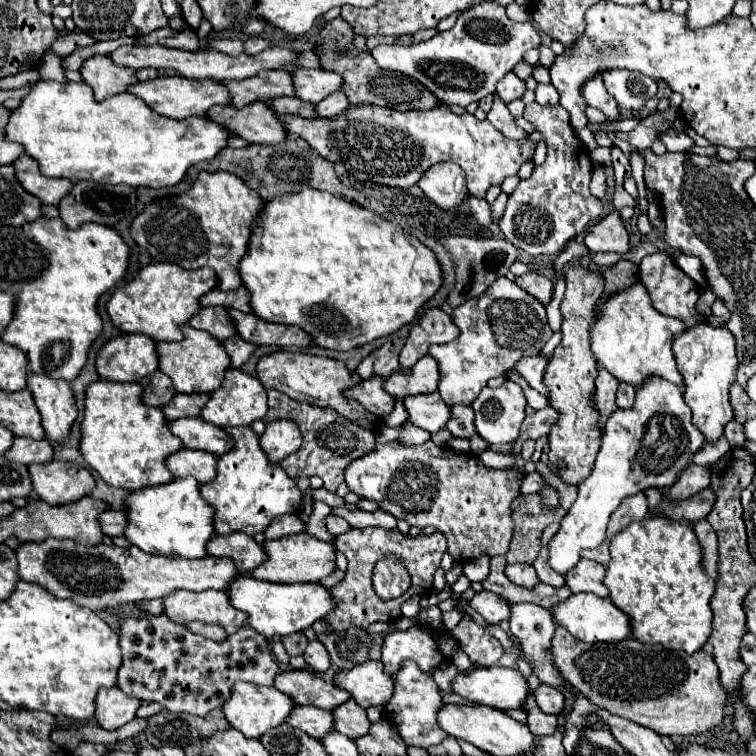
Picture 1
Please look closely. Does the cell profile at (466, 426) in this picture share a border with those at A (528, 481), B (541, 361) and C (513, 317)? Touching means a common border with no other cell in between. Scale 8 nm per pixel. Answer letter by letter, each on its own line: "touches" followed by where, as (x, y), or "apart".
A: apart
B: apart
C: touches (460, 404)

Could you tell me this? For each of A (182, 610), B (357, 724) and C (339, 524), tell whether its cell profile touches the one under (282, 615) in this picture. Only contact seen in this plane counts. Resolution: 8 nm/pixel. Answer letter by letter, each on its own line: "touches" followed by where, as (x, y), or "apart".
A: touches (235, 607)
B: apart
C: apart

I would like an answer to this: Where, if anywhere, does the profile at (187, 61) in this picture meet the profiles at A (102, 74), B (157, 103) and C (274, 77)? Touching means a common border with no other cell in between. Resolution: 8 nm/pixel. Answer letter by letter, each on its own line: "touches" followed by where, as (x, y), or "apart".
A: touches (120, 64)
B: touches (194, 79)
C: touches (253, 75)

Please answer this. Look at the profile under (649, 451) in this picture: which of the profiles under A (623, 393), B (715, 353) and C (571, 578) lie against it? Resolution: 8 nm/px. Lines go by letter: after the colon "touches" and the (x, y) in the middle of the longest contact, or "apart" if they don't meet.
A: touches (633, 403)
B: touches (691, 417)
C: touches (574, 566)

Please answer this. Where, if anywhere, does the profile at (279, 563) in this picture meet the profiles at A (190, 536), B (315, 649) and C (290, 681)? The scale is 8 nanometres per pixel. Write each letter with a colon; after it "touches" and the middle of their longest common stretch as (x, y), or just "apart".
A: apart
B: apart
C: apart

